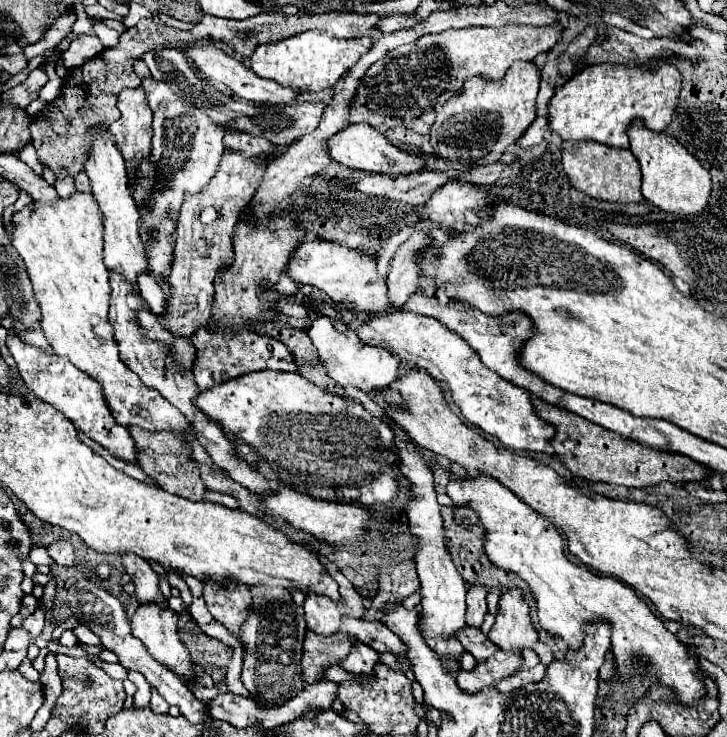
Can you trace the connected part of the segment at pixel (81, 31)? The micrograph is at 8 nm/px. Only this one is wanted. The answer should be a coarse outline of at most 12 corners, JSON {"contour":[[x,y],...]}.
{"contour":[[81,3],[74,5],[77,19],[71,32],[57,46],[65,51],[77,37],[93,34],[93,24],[101,19],[90,18]]}

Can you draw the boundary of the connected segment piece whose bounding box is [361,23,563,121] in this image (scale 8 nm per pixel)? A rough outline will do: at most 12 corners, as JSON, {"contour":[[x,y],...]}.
{"contour":[[563,25],[423,35],[369,67],[361,103],[409,121],[501,79]]}

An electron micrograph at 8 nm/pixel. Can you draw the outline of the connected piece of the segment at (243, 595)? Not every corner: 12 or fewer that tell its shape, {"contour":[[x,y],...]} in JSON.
{"contour":[[205,585],[211,615],[233,635],[251,609],[247,585]]}

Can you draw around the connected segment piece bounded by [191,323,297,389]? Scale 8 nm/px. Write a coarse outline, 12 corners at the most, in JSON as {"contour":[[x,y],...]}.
{"contour":[[195,329],[193,373],[209,389],[251,371],[297,371],[287,347],[259,333]]}

